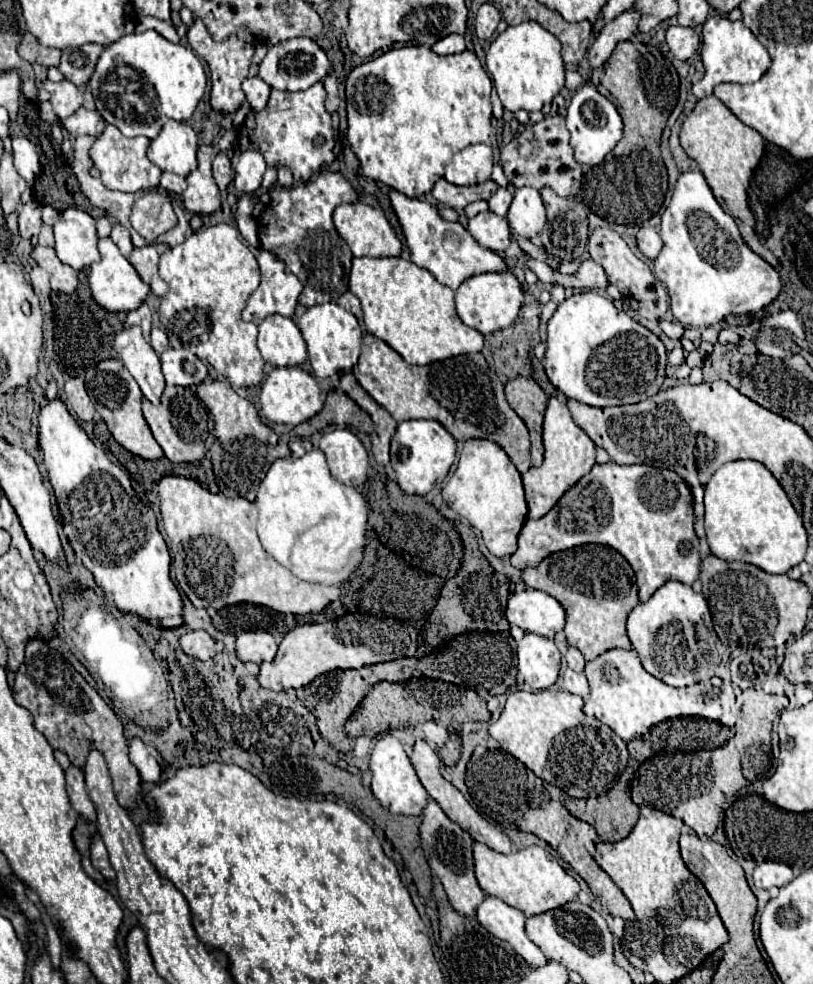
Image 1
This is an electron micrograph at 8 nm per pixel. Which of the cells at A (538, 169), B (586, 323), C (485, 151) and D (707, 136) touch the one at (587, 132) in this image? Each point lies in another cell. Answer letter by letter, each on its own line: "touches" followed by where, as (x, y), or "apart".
A: touches (570, 143)
B: apart
C: apart
D: apart

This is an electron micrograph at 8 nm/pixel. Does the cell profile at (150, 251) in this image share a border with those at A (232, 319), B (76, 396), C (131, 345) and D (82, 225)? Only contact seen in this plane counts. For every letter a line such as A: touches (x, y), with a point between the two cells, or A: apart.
A: touches (160, 276)
B: apart
C: apart
D: apart

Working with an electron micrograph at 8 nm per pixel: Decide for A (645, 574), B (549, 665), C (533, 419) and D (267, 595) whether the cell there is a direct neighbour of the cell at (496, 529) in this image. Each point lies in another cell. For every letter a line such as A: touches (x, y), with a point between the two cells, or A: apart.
A: touches (518, 537)
B: apart
C: apart
D: apart

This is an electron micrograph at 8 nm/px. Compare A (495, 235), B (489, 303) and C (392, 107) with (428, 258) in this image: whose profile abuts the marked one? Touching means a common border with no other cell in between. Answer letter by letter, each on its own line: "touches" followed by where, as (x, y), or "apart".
A: touches (476, 240)
B: touches (479, 274)
C: touches (406, 195)

